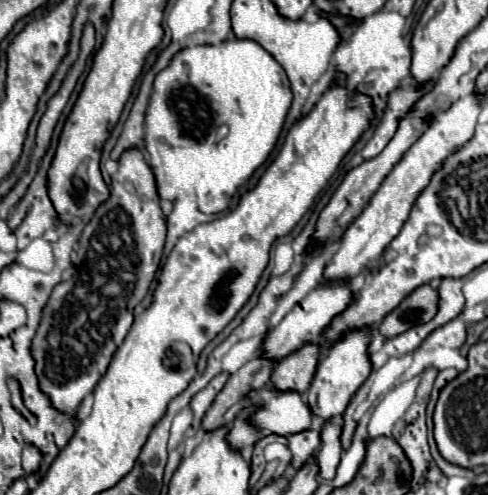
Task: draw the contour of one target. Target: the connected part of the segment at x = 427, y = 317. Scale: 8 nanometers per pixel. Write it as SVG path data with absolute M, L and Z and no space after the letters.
M430 285L414 289L394 311L390 311L382 323L380 333L384 337L396 337L414 325L428 323L438 313L438 291Z

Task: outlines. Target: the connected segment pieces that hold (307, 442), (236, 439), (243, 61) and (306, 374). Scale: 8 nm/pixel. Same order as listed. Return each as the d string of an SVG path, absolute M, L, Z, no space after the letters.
M304 431L302 435L290 435L288 437L288 449L292 453L290 467L298 471L306 463L314 459L314 451L318 449L318 433L316 431Z
M244 409L236 419L234 425L230 429L230 445L238 447L238 451L250 451L254 447L254 443L260 439L258 431L254 431L254 427L250 427L250 423L246 423L246 415L250 415L250 409Z
M250 39L190 47L174 55L172 63L154 79L144 123L146 153L156 179L158 197L162 201L190 197L206 215L226 211L236 191L272 153L290 105L292 89L286 71L264 47Z
M306 343L298 351L280 359L272 371L274 387L304 393L312 383L320 353L322 353L322 347L318 343Z

